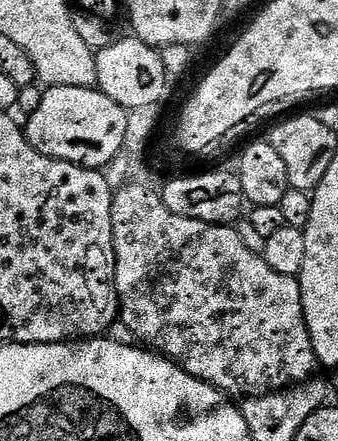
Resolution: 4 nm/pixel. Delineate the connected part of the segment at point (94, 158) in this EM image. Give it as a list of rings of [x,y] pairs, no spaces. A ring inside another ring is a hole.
[[[58,86],[44,88],[38,110],[27,113],[24,132],[30,146],[50,158],[100,170],[118,156],[126,135],[127,111],[99,87]],[[28,120],[28,124],[27,124]]]

